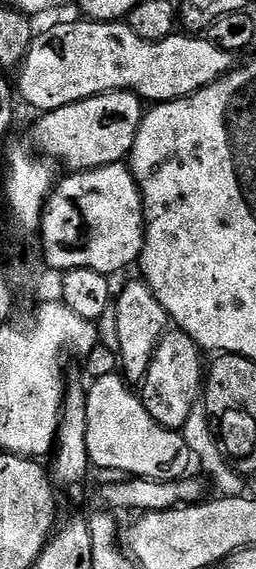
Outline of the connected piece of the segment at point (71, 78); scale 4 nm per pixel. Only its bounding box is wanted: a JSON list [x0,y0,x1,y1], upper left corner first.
[16,20,236,112]

